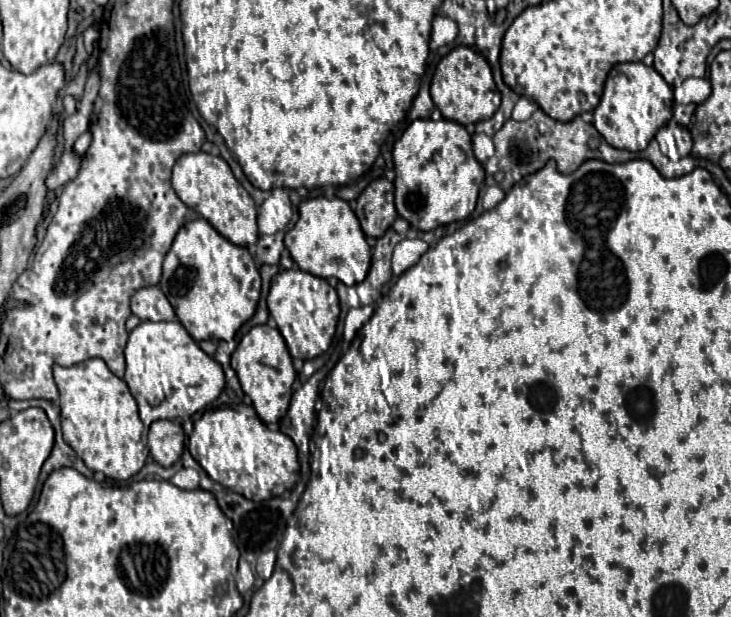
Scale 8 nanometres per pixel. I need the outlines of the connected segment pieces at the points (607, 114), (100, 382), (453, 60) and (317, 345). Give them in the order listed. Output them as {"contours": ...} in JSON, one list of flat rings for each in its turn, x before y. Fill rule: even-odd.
{"contours":[[[643,62,617,64,609,72,601,102,593,110,593,116,595,128,611,146,639,152,645,150,655,132,671,120,673,90,653,66,645,66]],[[89,358,81,364,63,368,53,366,53,378,59,388,59,406,61,406,61,424,63,424,63,440,77,452,77,456,91,468,93,472,103,472,113,480,127,480,135,476,145,464,149,450,147,448,148,427,146,427,139,412,137,402,129,392,129,386,123,378,117,378,101,358]],[[457,46,439,62,431,82,431,96,443,118,453,120,461,126,491,118,501,104,501,94,493,82,493,74,487,60,469,46]],[[299,268,283,270,271,280,267,306,293,358,311,360,329,348,339,320,339,298,335,288,329,286,325,278,317,278]]]}

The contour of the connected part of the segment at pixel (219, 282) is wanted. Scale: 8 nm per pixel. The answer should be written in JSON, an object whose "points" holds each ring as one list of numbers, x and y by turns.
{"points":[[195,218,177,232,163,262,159,288,167,294,179,322,197,342,219,342,233,340,241,324,255,314,261,294,261,276,245,246,223,238,205,218]]}

